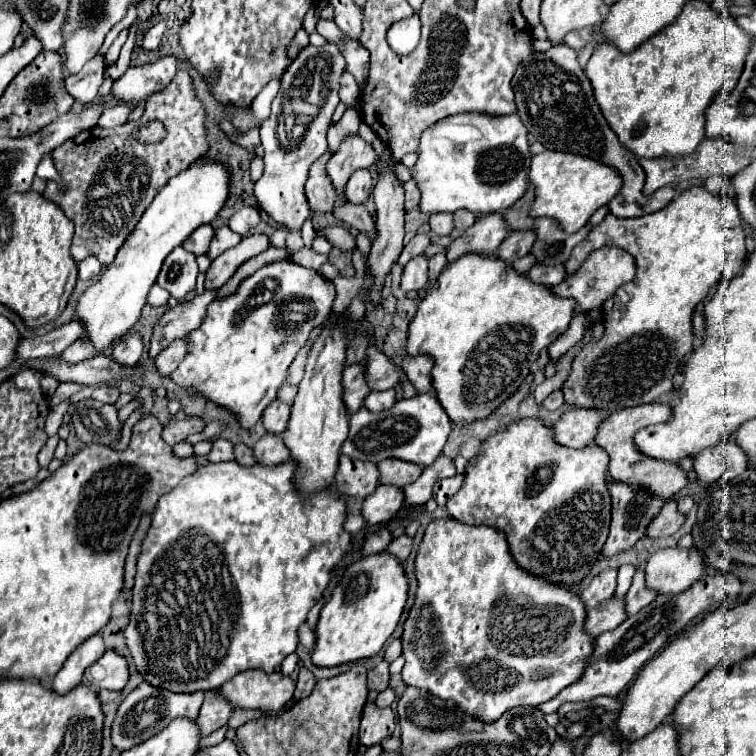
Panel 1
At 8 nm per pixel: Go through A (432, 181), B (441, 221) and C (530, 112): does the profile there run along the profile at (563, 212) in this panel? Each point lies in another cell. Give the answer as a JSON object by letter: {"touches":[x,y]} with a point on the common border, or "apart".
{"A":{"touches":[528,171]},"B":"apart","C":{"touches":[597,162]}}

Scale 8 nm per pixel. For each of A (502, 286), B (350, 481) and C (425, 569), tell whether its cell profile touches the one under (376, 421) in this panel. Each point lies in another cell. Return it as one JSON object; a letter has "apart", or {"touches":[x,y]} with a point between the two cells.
{"A":{"touches":[441,406]},"B":{"touches":[359,459]},"C":"apart"}

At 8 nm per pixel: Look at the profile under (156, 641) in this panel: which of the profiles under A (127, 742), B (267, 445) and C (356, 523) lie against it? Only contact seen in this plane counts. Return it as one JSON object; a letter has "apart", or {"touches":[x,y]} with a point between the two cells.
{"A":{"touches":[172,691]},"B":{"touches":[271,466]},"C":{"touches":[343,527]}}

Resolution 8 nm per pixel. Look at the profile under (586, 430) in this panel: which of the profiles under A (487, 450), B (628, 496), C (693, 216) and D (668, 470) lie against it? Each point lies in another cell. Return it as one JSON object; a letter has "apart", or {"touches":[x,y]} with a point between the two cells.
{"A":{"touches":[565,446]},"B":"apart","C":{"touches":[589,408]},"D":{"touches":[597,428]}}

